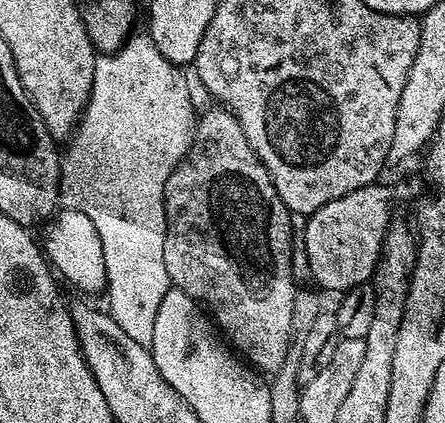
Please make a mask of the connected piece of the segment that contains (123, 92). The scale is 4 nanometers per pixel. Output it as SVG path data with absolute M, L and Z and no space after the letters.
M139 34L133 35L131 39L125 43L124 47L118 52L111 54L104 54L97 59L96 65L94 66L94 82L92 83L92 93L88 99L88 106L84 109L82 113L82 119L79 121L78 127L75 129L74 135L71 137L70 143L67 145L68 153L65 151L63 153L60 162L60 198L65 208L73 208L78 210L82 214L86 214L86 218L90 218L90 222L94 222L94 227L98 229L98 238L102 238L102 258L106 258L106 274L108 275L108 286L106 289L106 297L108 296L108 305L106 305L107 311L111 313L114 322L118 324L126 332L127 337L134 338L134 341L143 344L145 346L151 345L152 339L154 338L154 318L158 314L158 306L162 302L162 298L166 298L170 287L170 281L168 275L166 274L166 262L164 261L164 243L166 242L166 210L164 209L164 187L166 182L170 178L170 174L176 165L183 160L185 153L188 152L188 146L192 142L194 135L194 115L192 116L192 92L188 89L188 80L184 77L185 69L183 67L171 64L171 62L166 59L160 51L154 46L154 42L147 35Z

